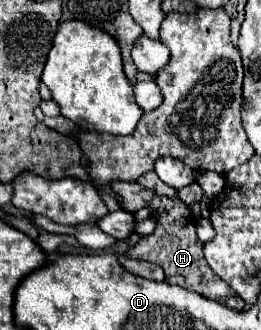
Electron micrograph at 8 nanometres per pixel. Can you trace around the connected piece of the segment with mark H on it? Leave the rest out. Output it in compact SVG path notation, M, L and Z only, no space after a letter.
M113 183L111 185L113 193L119 197L119 205L127 211L137 211L145 205L155 207L159 211L159 219L157 219L157 227L153 235L143 237L129 253L129 257L133 259L143 259L143 261L151 261L155 265L159 265L165 271L165 281L169 285L179 285L183 289L195 291L203 297L209 299L231 299L231 307L233 309L243 309L243 299L239 295L235 295L235 291L223 283L207 265L207 261L203 259L203 243L197 239L195 235L195 225L191 221L191 211L187 215L187 205L181 199L167 199L161 197L149 189L143 189L139 183Z

